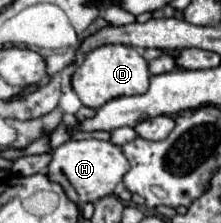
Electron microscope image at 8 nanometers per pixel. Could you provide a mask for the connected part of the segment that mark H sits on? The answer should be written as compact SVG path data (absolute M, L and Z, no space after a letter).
M69 139L59 149L55 149L53 159L49 163L47 177L63 187L67 197L83 205L87 201L97 201L109 193L115 191L115 187L121 183L123 175L129 171L129 163L125 155L121 153L121 147L113 145L111 141L97 141L97 139Z

